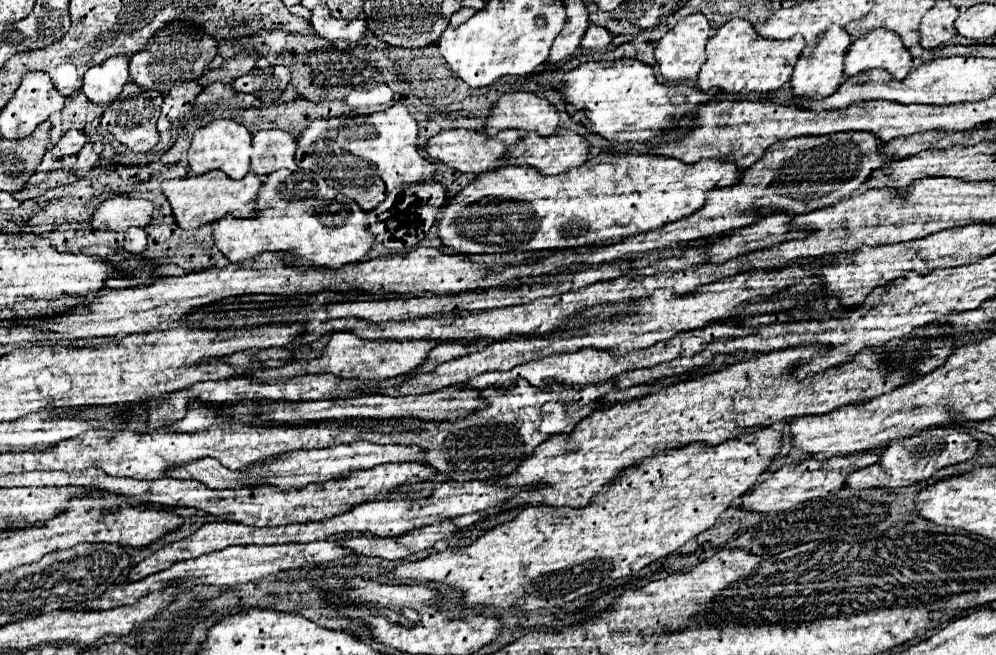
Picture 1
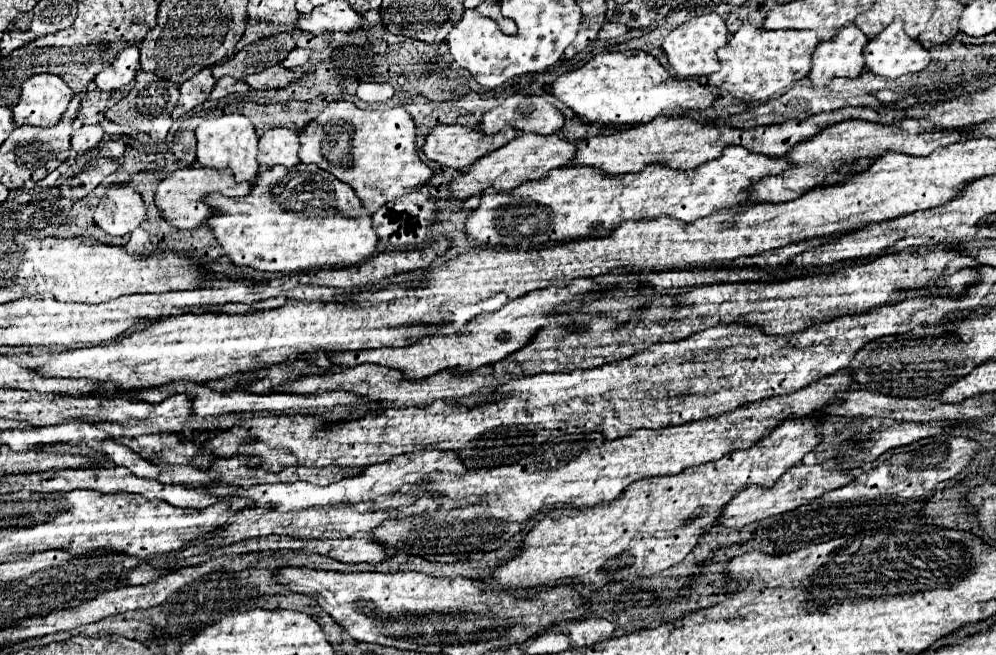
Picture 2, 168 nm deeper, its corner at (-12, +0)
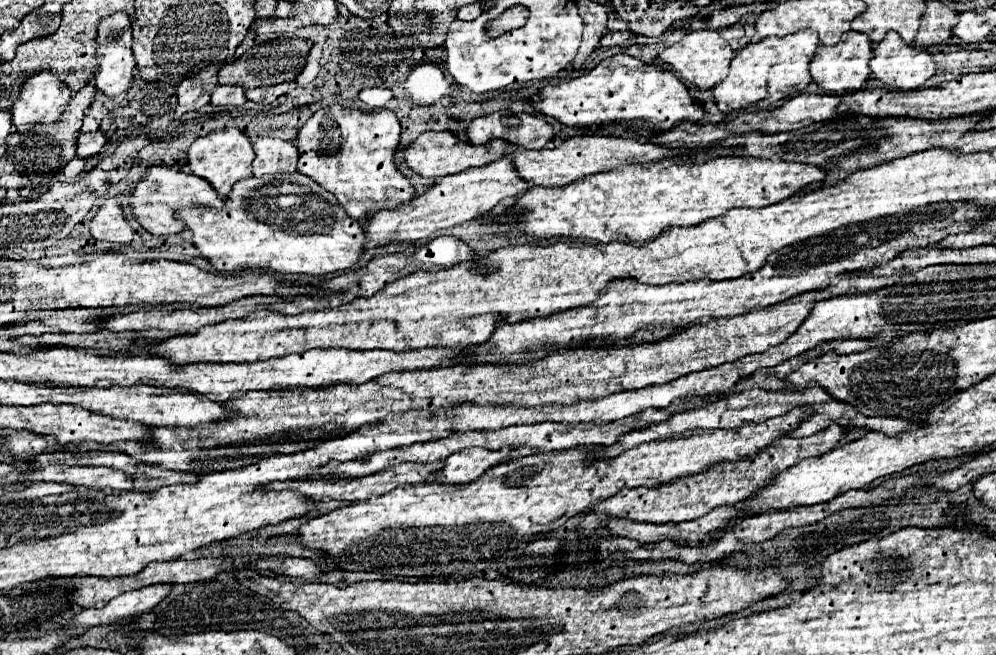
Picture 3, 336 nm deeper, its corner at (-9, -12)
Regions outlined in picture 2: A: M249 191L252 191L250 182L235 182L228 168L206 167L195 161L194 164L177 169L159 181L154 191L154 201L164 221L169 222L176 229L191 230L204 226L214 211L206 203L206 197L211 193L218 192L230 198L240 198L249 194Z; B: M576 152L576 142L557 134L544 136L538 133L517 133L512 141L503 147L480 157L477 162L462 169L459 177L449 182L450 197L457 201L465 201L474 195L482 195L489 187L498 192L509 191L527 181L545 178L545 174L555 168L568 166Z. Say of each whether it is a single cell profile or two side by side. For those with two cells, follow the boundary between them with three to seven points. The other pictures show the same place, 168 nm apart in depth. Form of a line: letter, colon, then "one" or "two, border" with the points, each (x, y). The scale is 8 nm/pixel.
A: one
B: one

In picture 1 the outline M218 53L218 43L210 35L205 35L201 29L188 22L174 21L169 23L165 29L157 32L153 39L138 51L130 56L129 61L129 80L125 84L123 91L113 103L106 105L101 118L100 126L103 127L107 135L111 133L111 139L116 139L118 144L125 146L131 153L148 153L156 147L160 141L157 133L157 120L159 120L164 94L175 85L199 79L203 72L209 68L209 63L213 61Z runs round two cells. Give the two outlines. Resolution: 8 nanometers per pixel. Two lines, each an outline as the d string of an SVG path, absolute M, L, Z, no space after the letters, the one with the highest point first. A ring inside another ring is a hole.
M174 21L157 32L142 51L130 56L129 80L138 87L154 89L164 95L177 84L199 79L217 53L218 43L210 35L188 22Z
M127 82L123 91L113 103L106 105L101 118L100 126L111 139L125 146L131 153L148 153L160 141L157 133L157 120L159 120L164 96L154 89L138 87L133 82Z

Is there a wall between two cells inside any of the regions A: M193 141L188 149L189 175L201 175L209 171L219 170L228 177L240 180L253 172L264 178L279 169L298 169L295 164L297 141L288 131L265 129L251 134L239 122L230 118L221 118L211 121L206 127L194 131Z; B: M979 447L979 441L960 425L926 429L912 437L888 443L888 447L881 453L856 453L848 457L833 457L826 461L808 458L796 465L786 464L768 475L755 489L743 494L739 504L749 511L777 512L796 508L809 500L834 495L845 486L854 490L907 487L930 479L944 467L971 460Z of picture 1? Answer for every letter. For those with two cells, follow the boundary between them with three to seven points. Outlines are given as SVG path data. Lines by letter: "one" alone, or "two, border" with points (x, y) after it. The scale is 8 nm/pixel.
A: two, border (252, 134), (253, 150), (250, 156), (250, 171)
B: two, border (880, 453), (879, 458), (874, 463), (854, 470), (845, 479), (846, 485)

